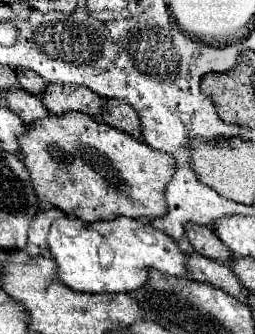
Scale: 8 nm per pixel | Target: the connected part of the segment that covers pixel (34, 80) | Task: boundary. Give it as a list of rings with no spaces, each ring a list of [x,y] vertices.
[[[16,69],[16,75],[18,75],[18,81],[20,81],[22,89],[28,91],[28,93],[34,93],[38,97],[44,93],[44,89],[48,85],[38,73],[32,73],[28,69]]]

